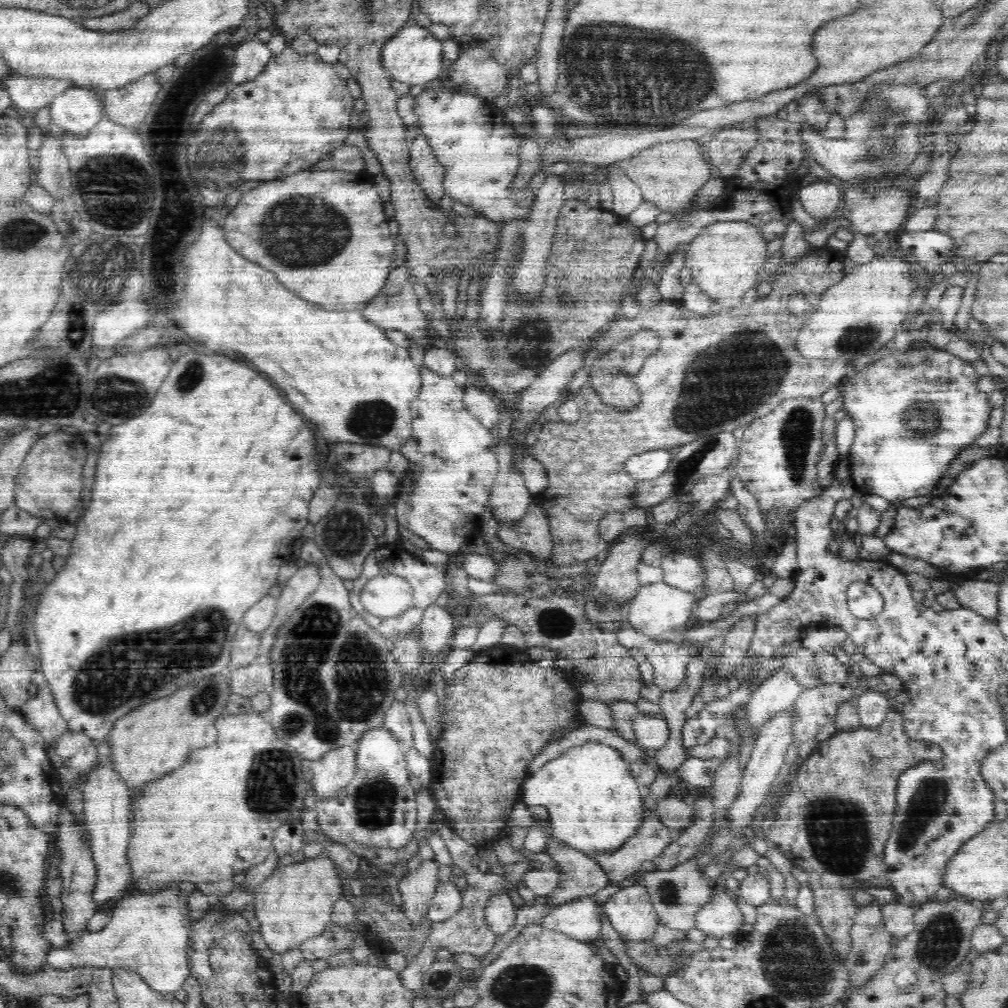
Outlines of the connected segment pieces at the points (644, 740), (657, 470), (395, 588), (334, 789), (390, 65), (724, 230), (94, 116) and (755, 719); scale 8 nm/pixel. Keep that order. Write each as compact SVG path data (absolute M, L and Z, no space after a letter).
M639 713L633 720L633 732L638 744L644 748L662 748L669 739L669 727L661 714Z
M669 449L647 450L638 456L630 456L630 460L626 460L623 466L626 466L624 470L628 470L627 473L632 479L637 481L655 479L668 470L672 456L673 451Z
M392 573L381 574L360 592L363 608L379 618L393 618L402 615L414 604L413 588L405 578Z
M340 746L328 751L320 760L311 761L311 785L317 802L340 794L356 772L355 746Z
M411 22L402 27L381 52L381 63L390 78L421 89L427 82L444 74L442 69L442 41L433 37L426 27Z
M743 220L716 222L702 229L702 232L686 246L685 266L692 272L692 280L698 288L710 298L738 298L742 299L745 292L748 292L758 280L758 270L764 266L769 254L767 243L764 241L758 229L749 222Z
M68 87L49 107L51 124L67 134L86 135L104 118L100 97L87 87Z
M779 668L754 690L744 705L746 723L752 729L762 729L774 714L793 708L800 693L806 689L787 670Z

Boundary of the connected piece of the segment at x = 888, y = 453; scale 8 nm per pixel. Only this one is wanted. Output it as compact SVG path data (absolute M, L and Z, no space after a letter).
M922 344L917 349L908 348L907 350L897 352L895 355L884 357L879 361L876 361L873 365L869 365L860 373L851 373L845 377L840 385L842 392L843 405L846 409L846 414L850 415L854 419L854 425L856 425L856 434L854 442L851 446L848 454L851 470L851 480L856 491L859 491L865 495L878 495L886 498L890 502L894 503L896 500L904 500L904 498L912 498L912 496L924 496L928 492L932 492L936 488L936 482L941 479L940 474L944 474L948 467L951 465L954 457L957 457L962 450L966 450L968 445L986 429L990 427L989 416L993 406L990 406L988 400L988 394L977 390L977 380L980 378L976 371L974 371L974 365L964 361L948 351L938 348L934 348L930 345L927 349L924 349Z

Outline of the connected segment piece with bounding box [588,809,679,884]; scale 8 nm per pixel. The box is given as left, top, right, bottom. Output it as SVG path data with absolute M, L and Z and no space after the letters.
M646 809L644 810L643 823L637 828L636 834L626 840L624 846L620 846L618 850L612 850L612 852L592 852L588 856L598 862L611 884L620 884L622 880L645 869L648 862L656 856L660 856L664 848L678 837L679 831L664 826L664 823L650 809Z

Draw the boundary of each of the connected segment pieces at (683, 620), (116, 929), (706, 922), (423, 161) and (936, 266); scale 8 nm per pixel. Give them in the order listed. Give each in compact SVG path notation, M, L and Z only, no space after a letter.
M663 581L654 585L642 585L630 603L626 625L634 631L655 638L667 631L679 631L693 622L697 600L694 593L684 593Z
M170 883L154 894L122 897L106 928L98 932L87 932L77 937L70 946L48 950L48 964L56 970L92 965L113 969L124 969L138 973L152 989L160 994L170 994L183 988L190 977L188 944L190 924L188 897L181 894L176 883Z
M716 885L710 902L696 913L695 928L710 938L734 936L743 927L744 917L735 903L736 895Z
M421 134L411 145L409 158L414 178L431 204L440 204L445 188L444 167L436 160L428 140Z
M935 228L926 230L926 232L905 232L905 234L900 236L900 248L906 255L905 259L914 264L920 264L930 278L939 273L942 264L957 261L955 247L956 244L952 238L949 238L944 233L940 234L940 231L937 231Z

